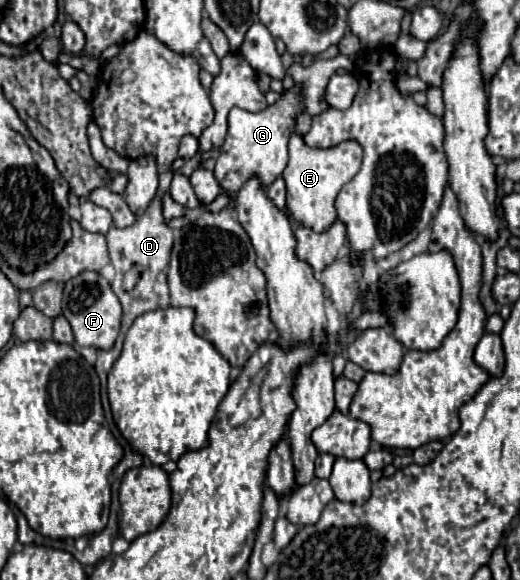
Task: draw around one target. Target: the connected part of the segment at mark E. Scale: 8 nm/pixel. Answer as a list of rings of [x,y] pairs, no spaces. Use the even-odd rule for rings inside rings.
[[[292,134],[288,150],[290,150],[290,160],[282,174],[286,180],[286,208],[304,226],[310,226],[316,232],[324,232],[336,220],[336,210],[334,210],[336,194],[360,170],[362,148],[358,142],[346,140],[338,146],[320,150],[306,146],[306,142],[298,134]]]

